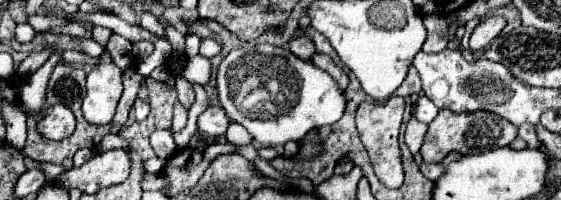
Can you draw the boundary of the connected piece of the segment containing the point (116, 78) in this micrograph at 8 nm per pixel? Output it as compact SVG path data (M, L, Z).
M109 52L99 56L99 64L87 74L87 96L83 100L83 116L91 124L107 124L115 114L121 98L121 68Z

